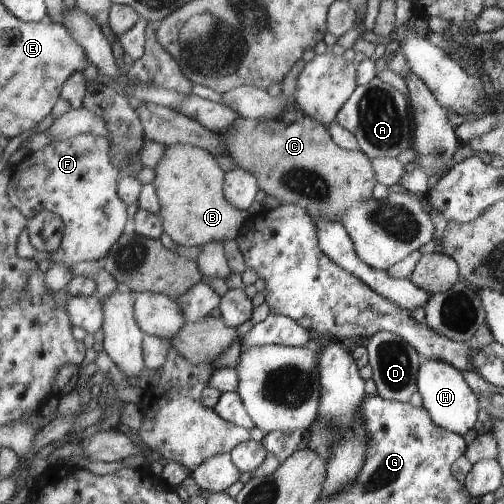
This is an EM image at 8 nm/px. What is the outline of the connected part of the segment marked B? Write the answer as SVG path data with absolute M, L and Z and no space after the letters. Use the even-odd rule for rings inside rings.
M183 143L166 147L165 156L160 158L155 170L153 184L156 186L160 200L161 210L158 213L161 215L164 231L177 246L202 247L215 241L225 244L227 241L235 241L239 236L243 225L252 216L247 210L239 210L227 200L224 194L225 180L225 170L219 166L214 154L208 150L193 145L184 145Z

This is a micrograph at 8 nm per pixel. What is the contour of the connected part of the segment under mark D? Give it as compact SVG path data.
M379 331L367 344L370 356L370 366L373 370L372 379L377 388L377 394L383 398L409 403L411 397L418 392L418 370L423 358L402 336Z

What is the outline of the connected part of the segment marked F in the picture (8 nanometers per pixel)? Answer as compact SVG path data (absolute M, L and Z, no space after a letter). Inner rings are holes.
M91 133L80 134L64 141L53 141L38 151L29 152L21 162L10 166L10 185L8 195L11 202L19 207L21 214L32 219L40 212L51 211L61 216L64 220L64 239L59 250L52 253L40 251L30 241L29 231L19 234L17 250L23 258L36 260L51 260L53 263L74 265L83 261L101 260L115 243L123 236L127 224L127 206L118 193L118 184L122 178L119 168L115 167L110 155L111 141L108 137Z

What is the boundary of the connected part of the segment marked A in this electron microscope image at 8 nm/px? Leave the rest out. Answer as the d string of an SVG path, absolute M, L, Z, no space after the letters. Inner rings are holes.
M378 77L369 84L358 85L339 111L336 122L355 136L360 150L371 160L385 157L395 159L403 150L414 146L411 104L399 90Z

